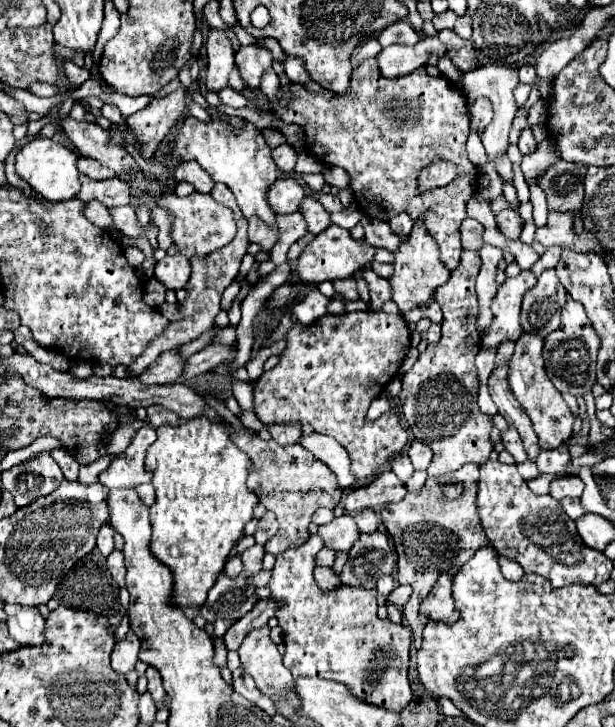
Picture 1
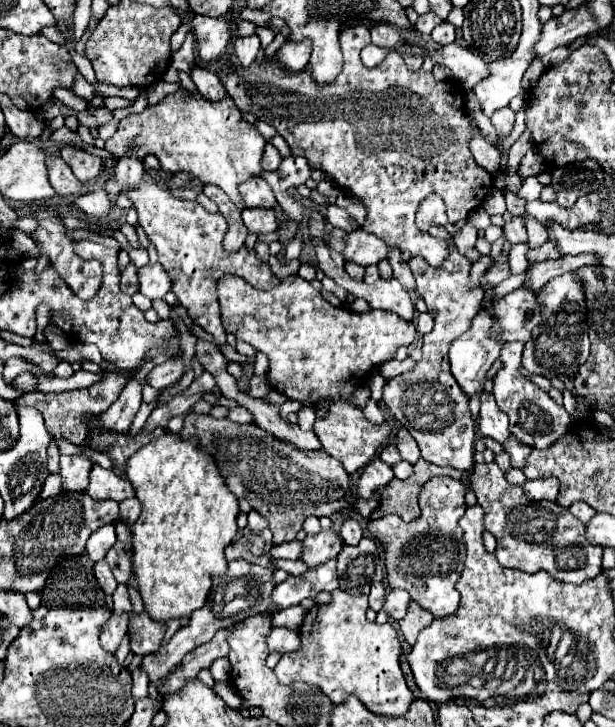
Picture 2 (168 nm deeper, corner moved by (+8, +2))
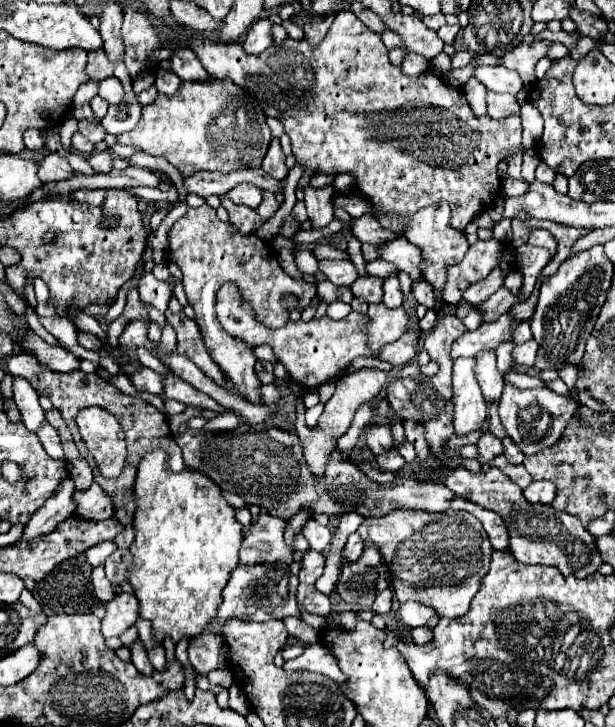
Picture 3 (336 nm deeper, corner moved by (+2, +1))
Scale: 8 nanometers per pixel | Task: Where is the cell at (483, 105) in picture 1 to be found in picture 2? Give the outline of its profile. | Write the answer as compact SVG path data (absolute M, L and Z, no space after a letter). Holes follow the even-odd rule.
M474 135L474 139L470 141L470 149L474 153L474 159L478 165L482 165L488 173L496 173L500 169L500 163L502 163L502 157L500 157L500 151L490 145L486 139L482 139L482 135Z

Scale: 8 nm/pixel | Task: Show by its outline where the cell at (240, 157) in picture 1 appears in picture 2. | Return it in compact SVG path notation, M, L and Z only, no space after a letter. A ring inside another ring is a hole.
M186 89L164 97L160 103L146 107L142 113L132 113L124 117L114 137L106 141L106 151L116 157L122 157L122 153L130 149L130 141L138 145L138 157L144 159L146 155L156 155L164 171L190 171L204 185L218 185L240 209L244 209L244 205L238 195L238 185L262 173L260 157L266 145L258 129L242 119L242 113L230 97L224 97L224 101L210 103L198 91L190 93Z

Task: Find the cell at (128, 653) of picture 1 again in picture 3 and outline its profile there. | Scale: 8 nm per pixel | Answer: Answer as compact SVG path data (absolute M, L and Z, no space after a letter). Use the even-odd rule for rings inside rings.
M124 592L116 594L106 606L106 616L102 618L102 634L104 638L122 636L136 620L138 620L136 596Z

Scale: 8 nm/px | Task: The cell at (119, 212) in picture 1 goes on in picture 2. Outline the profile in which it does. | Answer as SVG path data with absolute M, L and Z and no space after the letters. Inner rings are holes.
M96 189L96 191L84 193L82 197L76 197L74 205L78 209L84 209L84 213L92 215L92 217L106 217L110 213L110 209L112 209L104 189Z

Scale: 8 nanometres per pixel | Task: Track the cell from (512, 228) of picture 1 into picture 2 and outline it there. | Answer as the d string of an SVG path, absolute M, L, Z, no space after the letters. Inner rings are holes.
M514 217L510 223L504 225L504 235L510 243L526 243L528 241L528 233L526 233L526 225L522 217Z

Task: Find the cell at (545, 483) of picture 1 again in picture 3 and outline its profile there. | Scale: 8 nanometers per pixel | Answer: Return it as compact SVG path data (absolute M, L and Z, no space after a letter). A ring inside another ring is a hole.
M500 456L500 458L494 458L492 462L490 462L490 466L498 466L500 470L504 470L504 474L508 474L510 476L510 480L512 482L516 482L520 488L525 489L530 482L532 482L532 478L530 478L530 474L526 472L526 468L522 466L522 464L518 464L518 466L514 466L514 464L510 464L504 456Z

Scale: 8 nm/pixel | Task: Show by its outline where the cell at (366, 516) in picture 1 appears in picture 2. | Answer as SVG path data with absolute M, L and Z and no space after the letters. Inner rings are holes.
M346 519L342 529L340 529L340 537L346 545L358 545L358 541L362 539L364 531L362 531L362 525L354 519Z

